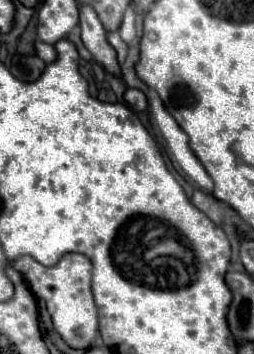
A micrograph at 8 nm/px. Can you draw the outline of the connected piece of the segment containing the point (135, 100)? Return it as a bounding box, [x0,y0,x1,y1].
[123,89,147,111]

